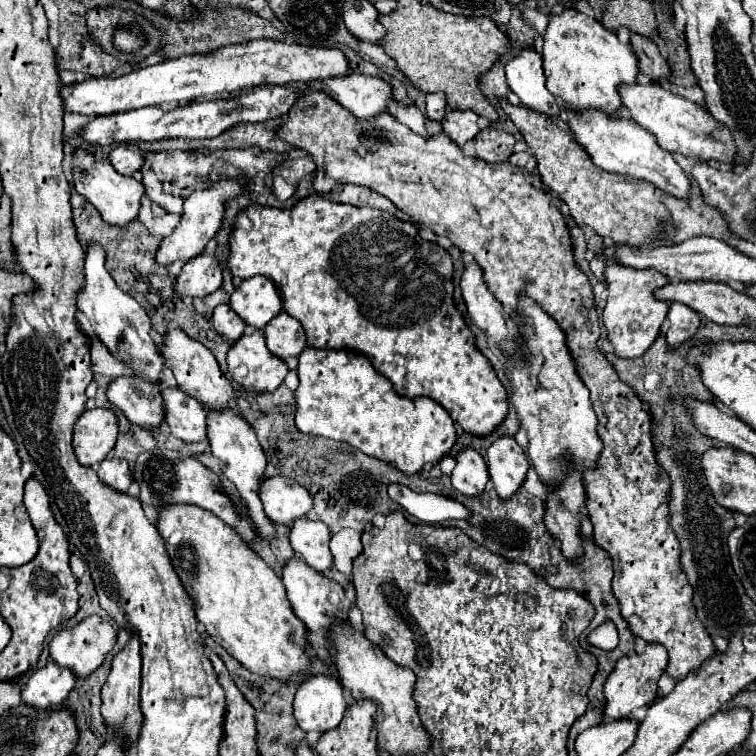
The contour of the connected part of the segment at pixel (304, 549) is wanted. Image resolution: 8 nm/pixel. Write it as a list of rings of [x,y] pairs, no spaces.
[[[309,517],[295,519],[289,527],[289,543],[293,551],[307,561],[309,567],[323,573],[333,565],[333,555],[329,551],[331,533],[325,523]]]

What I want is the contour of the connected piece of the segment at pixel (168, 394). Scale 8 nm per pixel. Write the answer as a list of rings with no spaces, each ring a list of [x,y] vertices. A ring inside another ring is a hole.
[[[177,387],[161,389],[161,397],[165,403],[165,423],[169,425],[171,435],[185,443],[207,439],[205,409],[197,399],[185,395]]]

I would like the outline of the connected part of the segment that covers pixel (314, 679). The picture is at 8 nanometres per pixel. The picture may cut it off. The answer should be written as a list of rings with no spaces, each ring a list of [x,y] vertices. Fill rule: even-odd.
[[[313,673],[297,687],[293,709],[297,723],[305,733],[325,733],[341,723],[347,703],[335,677]]]

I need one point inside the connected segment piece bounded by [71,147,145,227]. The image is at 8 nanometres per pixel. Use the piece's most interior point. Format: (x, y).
(117, 198)

